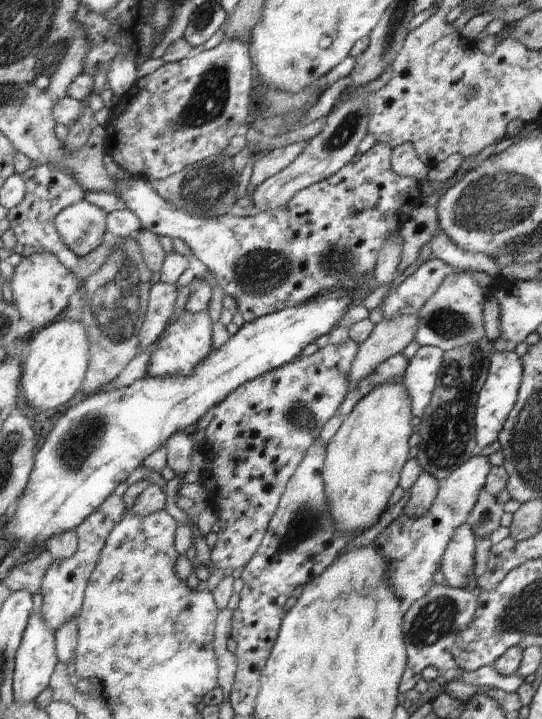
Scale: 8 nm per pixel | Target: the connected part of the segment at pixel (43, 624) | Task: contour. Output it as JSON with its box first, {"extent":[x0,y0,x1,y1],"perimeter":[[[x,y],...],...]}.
{"extent":[15,594,59,702],"perimeter":[[[33,594],[33,616],[29,620],[27,632],[23,636],[23,646],[19,648],[17,654],[17,670],[15,670],[15,700],[17,702],[37,702],[39,696],[51,688],[51,678],[59,666],[59,650],[57,650],[57,630],[51,628],[51,624],[47,622],[47,618],[43,616],[43,604],[45,604],[45,596]]]}

